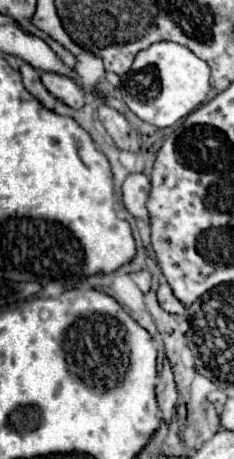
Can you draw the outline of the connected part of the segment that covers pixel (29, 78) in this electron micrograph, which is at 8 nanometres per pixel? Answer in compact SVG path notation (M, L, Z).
M21 64L21 76L23 76L23 84L25 84L25 88L45 106L45 108L53 108L55 106L55 98L45 90L45 86L41 84L41 78L39 78L39 72L33 68L33 66L29 66L29 64Z

